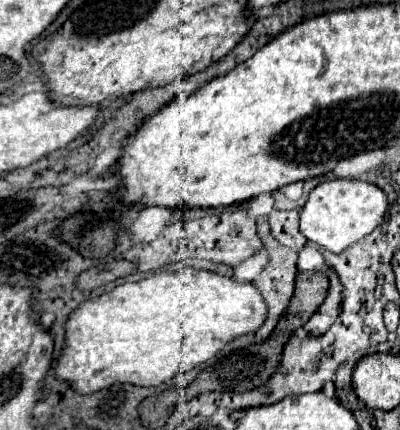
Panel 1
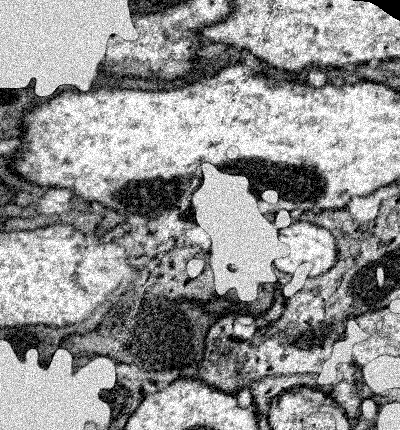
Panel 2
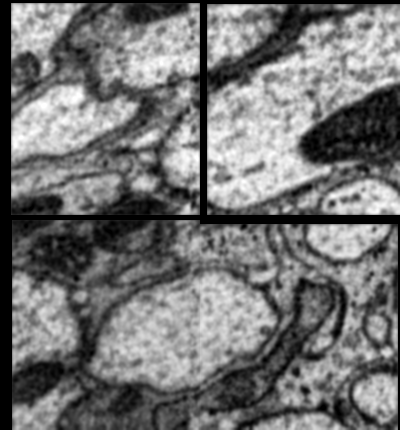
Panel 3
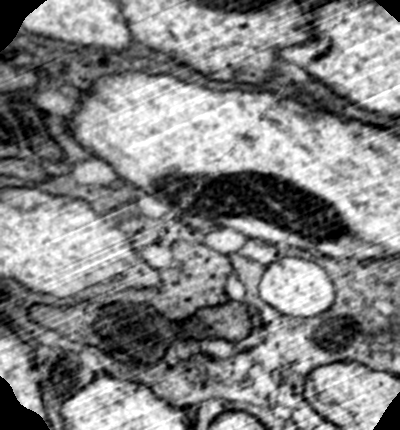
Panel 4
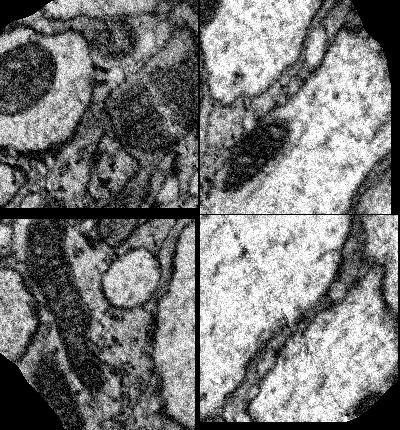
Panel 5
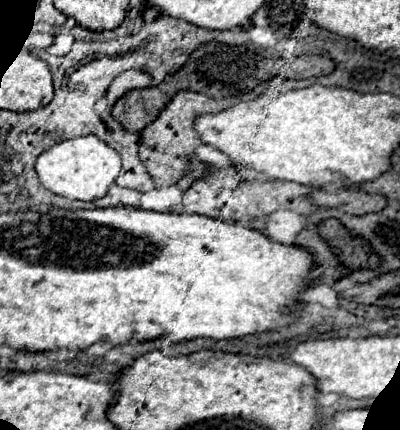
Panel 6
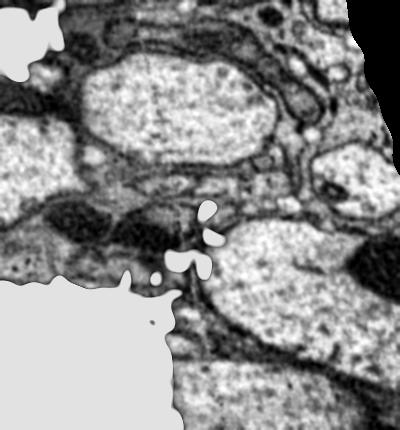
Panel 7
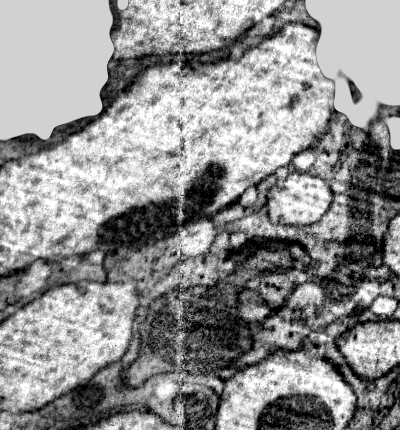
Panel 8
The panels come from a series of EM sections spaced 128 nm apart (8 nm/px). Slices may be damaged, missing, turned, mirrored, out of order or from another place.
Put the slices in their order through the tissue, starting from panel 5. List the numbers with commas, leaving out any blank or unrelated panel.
5, 8, 2, 4, 6, 1, 3, 7

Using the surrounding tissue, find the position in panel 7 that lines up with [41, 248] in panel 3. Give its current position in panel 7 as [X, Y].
[27, 223]

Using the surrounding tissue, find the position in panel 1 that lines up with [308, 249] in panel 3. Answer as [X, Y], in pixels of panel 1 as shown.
[311, 240]

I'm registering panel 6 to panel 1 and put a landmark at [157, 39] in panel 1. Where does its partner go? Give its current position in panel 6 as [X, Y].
[170, 394]

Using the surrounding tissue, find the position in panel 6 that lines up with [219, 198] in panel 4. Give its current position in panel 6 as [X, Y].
[187, 237]

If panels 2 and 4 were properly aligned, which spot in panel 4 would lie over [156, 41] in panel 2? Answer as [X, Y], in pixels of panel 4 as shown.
[206, 36]

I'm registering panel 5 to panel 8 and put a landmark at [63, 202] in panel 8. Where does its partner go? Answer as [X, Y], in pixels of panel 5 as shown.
[315, 155]

